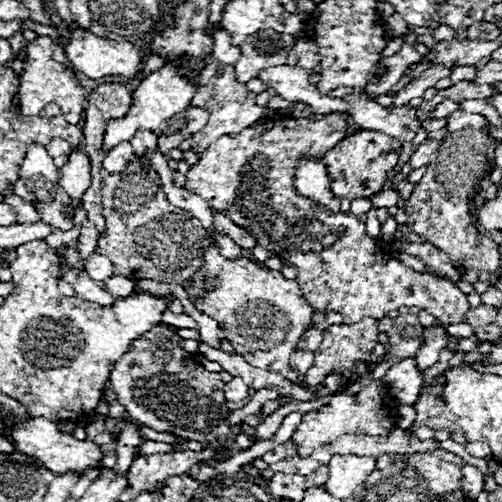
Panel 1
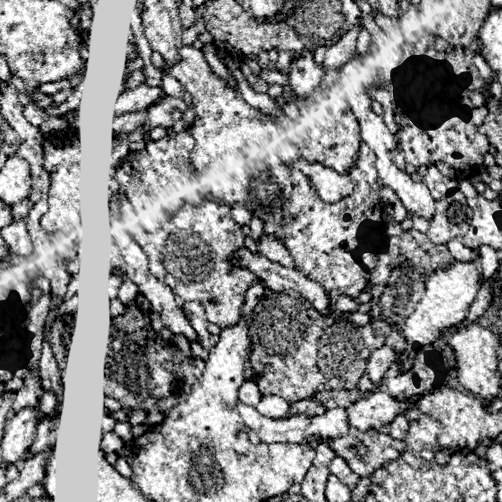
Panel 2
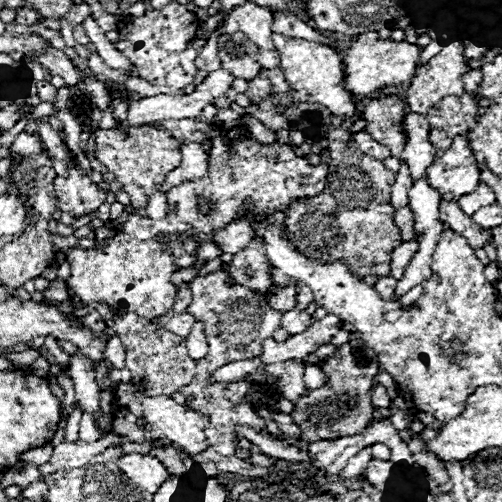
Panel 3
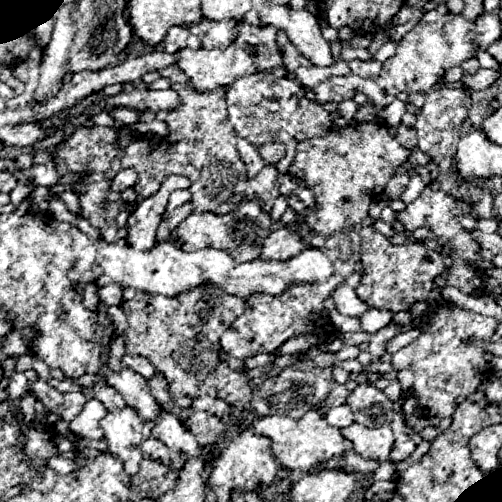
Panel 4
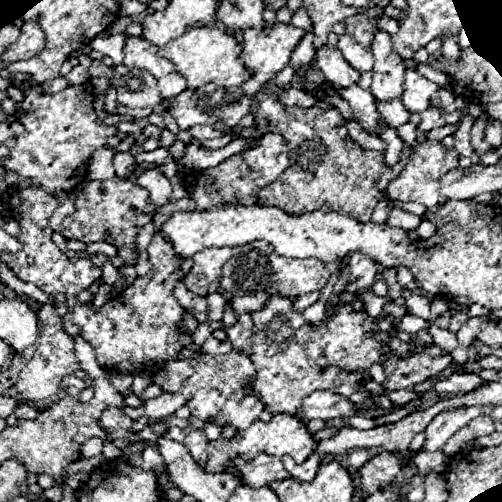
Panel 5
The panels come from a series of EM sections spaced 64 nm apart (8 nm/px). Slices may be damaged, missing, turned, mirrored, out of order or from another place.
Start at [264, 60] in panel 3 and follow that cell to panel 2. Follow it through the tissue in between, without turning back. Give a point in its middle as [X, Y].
[457, 249]

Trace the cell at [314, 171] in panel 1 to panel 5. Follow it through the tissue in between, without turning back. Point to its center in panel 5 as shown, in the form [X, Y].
[155, 184]

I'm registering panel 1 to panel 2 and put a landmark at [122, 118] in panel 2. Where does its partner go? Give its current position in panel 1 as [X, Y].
[409, 376]

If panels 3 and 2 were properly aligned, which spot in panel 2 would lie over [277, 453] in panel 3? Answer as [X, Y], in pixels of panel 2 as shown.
[33, 313]

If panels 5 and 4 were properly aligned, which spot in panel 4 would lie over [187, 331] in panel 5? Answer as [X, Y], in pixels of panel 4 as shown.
[307, 166]

